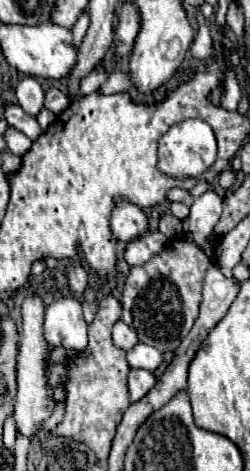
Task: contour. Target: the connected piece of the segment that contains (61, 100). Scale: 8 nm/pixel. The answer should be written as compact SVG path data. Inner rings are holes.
M49 89L47 93L45 93L45 107L49 109L56 116L59 113L62 113L67 107L70 105L70 100L63 91L59 91L59 89Z

